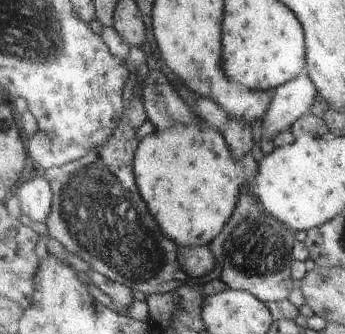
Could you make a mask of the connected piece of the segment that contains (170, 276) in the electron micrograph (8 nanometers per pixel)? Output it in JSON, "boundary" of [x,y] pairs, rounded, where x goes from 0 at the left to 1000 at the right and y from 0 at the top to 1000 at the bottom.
{"boundary":[[[388,287],[362,332],[357,365],[325,407],[310,437],[272,443],[261,461],[232,482],[119,512],[145,545],[159,578],[154,635],[139,653],[142,704],[180,728],[194,749],[238,772],[267,808],[299,826],[400,868],[426,886],[461,877],[504,877],[545,838],[542,811],[522,787],[522,731],[487,713],[435,635],[429,605],[412,593],[400,539],[394,539],[391,479],[412,416],[400,410],[406,380],[432,359],[426,314],[412,287]]]}

